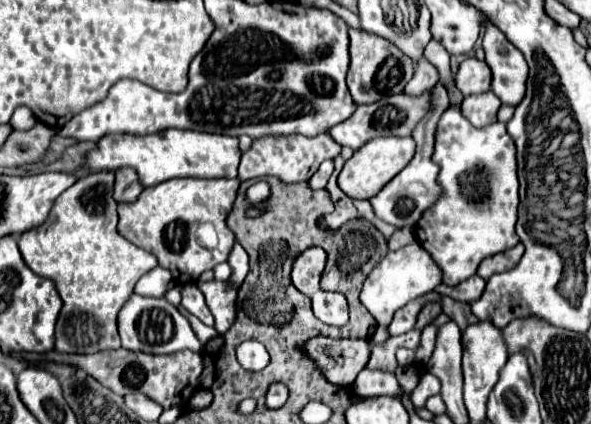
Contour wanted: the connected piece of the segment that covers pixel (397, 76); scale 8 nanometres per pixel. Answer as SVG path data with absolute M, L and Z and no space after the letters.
M350 29L348 89L358 105L374 103L382 95L394 95L394 93L404 91L412 75L414 75L414 59L402 53L392 41L366 33L364 29Z

